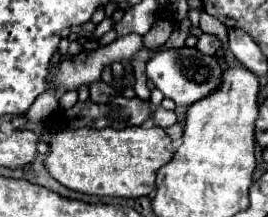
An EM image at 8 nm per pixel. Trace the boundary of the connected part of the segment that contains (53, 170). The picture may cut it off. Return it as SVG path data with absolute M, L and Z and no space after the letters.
M131 126L121 130L67 128L51 134L45 168L57 182L81 194L141 198L153 192L155 174L171 160L173 152L171 138L159 126Z

